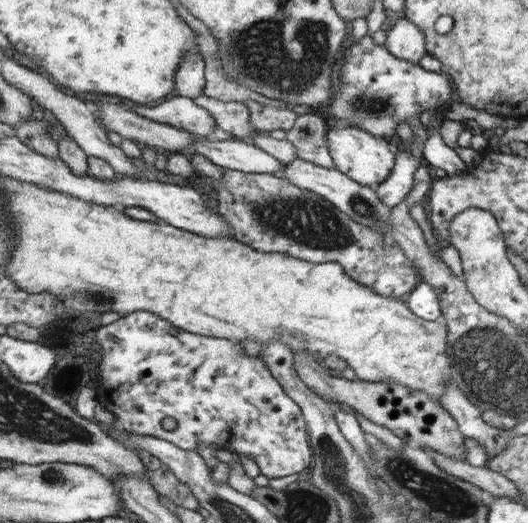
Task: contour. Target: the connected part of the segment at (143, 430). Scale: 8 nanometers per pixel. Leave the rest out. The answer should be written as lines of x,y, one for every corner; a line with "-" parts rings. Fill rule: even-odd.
137,311
102,326
95,332
95,340
101,346
99,385
107,389
112,400
101,404
114,415
123,430
159,437
187,451
195,451
197,444
213,450
229,449
239,456
251,457
260,468
260,474
270,479
300,473
309,466
311,448
302,410
260,357
249,358
243,354
240,341
187,332
149,311
-
165,418
175,420
175,429
163,428

